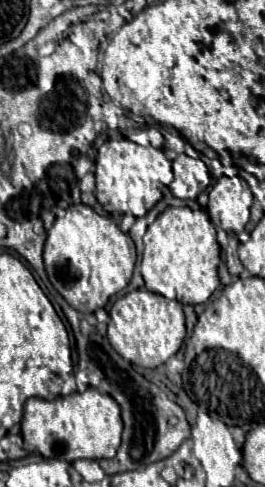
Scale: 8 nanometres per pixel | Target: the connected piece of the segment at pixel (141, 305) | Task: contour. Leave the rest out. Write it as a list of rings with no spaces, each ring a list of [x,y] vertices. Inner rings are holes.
[[[129,291],[127,295],[119,297],[115,301],[115,305],[109,311],[109,327],[107,327],[107,339],[111,343],[111,347],[129,363],[137,365],[137,367],[145,367],[145,369],[155,369],[159,365],[163,365],[171,355],[175,355],[185,339],[185,315],[183,315],[183,305],[177,301],[169,301],[163,295],[151,293],[151,291]]]

